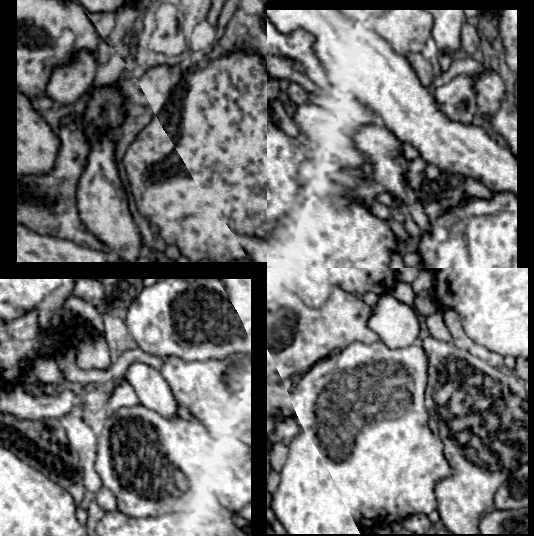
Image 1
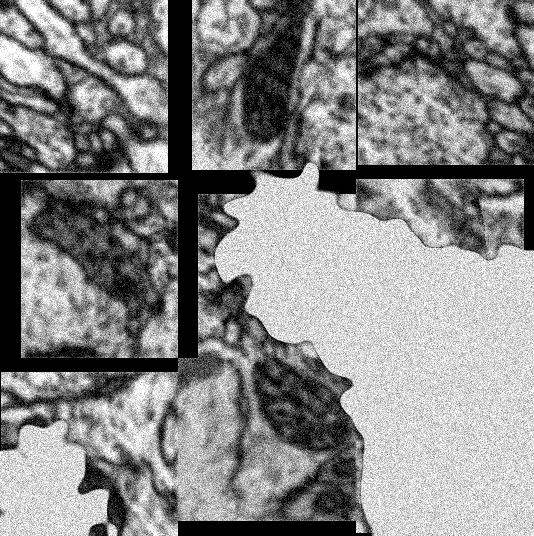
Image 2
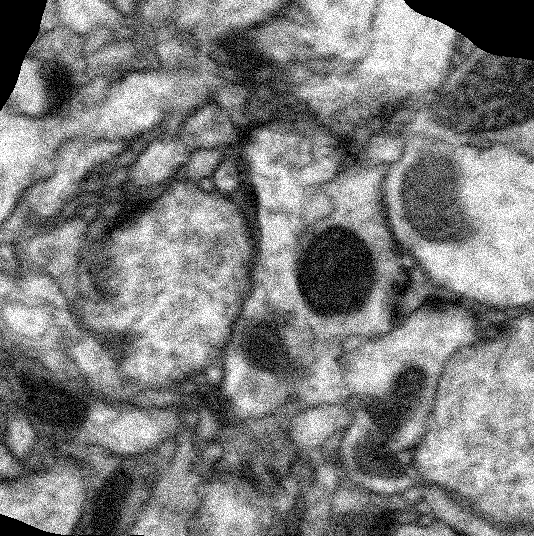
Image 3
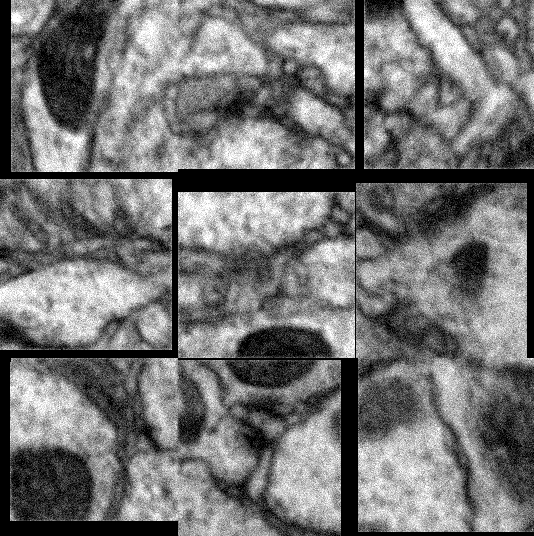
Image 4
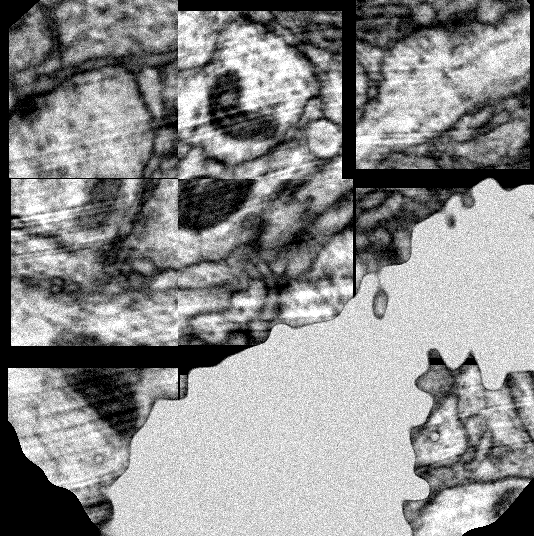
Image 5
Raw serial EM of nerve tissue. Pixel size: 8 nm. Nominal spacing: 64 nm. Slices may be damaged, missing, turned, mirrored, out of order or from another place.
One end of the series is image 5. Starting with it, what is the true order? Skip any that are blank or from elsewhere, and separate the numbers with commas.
5, 4, 2, 3, 1

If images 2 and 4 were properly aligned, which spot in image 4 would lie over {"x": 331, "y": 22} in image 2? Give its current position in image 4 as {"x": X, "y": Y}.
{"x": 140, "y": 59}

